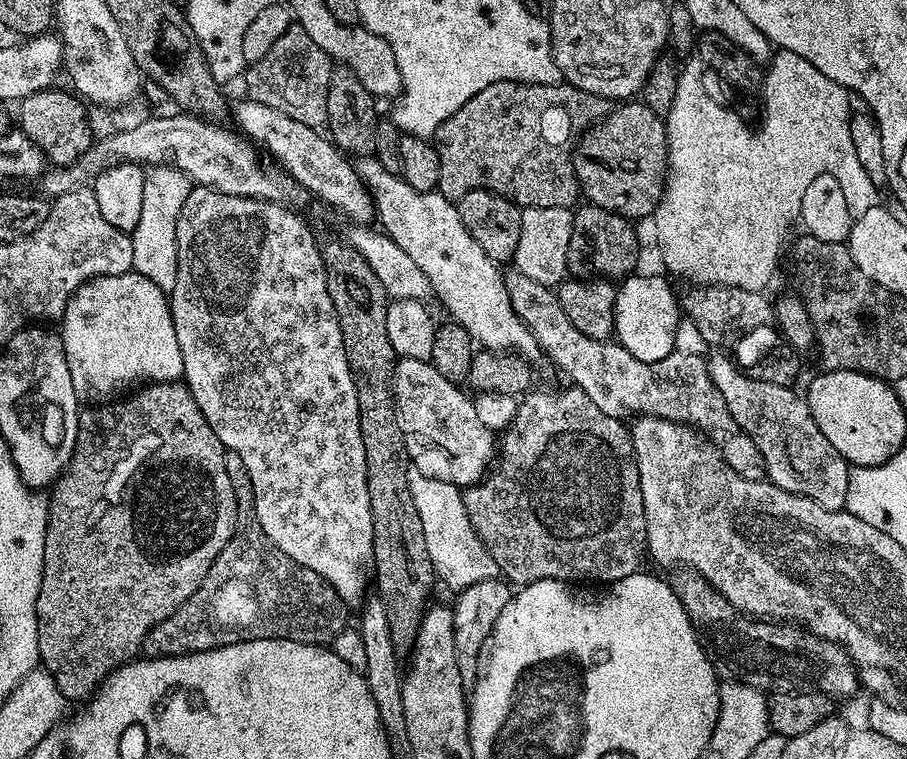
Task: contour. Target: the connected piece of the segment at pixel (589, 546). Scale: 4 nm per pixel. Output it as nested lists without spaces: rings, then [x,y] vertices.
[[[567,386],[561,392],[534,392],[529,391],[527,395],[519,401],[517,406],[517,413],[514,414],[513,421],[510,422],[508,428],[504,429],[502,435],[498,440],[498,463],[484,476],[483,479],[477,481],[463,489],[462,495],[464,498],[464,506],[466,514],[470,518],[470,522],[474,526],[476,536],[483,542],[488,553],[494,558],[496,565],[500,567],[500,576],[503,577],[509,585],[523,586],[526,584],[533,584],[534,582],[542,582],[543,580],[562,580],[565,582],[576,582],[572,580],[604,580],[605,585],[613,584],[616,580],[626,578],[630,574],[641,571],[642,564],[640,564],[640,552],[642,556],[642,549],[645,547],[644,542],[644,507],[642,506],[642,490],[640,489],[640,479],[638,478],[638,466],[636,465],[636,453],[632,450],[632,437],[629,429],[626,427],[623,419],[611,416],[610,414],[602,414],[602,410],[598,410],[598,406],[594,406],[594,402],[590,402],[590,398],[586,398],[586,394],[582,389],[575,386]]]

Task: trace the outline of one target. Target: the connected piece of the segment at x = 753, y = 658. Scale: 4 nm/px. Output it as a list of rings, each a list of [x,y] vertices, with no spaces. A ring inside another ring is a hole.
[[[680,571],[675,573],[675,575],[677,574],[676,580],[671,581],[672,589],[675,590],[676,597],[682,602],[701,644],[704,645],[708,661],[711,662],[712,669],[721,681],[737,680],[759,688],[768,694],[815,690],[823,692],[829,698],[852,696],[855,694],[856,688],[861,687],[860,677],[856,674],[852,658],[839,643],[823,640],[799,624],[773,622],[745,616],[737,612],[736,607],[721,592],[716,591],[712,585],[705,582],[698,572]]]

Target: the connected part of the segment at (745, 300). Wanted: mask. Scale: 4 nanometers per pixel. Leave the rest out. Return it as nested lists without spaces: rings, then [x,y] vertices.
[[[721,284],[692,286],[689,289],[682,296],[682,312],[694,322],[694,326],[698,326],[698,334],[702,334],[705,345],[732,344],[735,340],[742,339],[747,332],[756,332],[773,323],[774,304],[771,299],[767,300],[764,292]]]

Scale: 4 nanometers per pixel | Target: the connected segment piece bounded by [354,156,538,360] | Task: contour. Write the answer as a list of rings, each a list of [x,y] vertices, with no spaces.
[[[374,156],[359,157],[354,165],[370,192],[376,218],[379,225],[381,222],[384,234],[401,246],[426,274],[433,295],[444,302],[451,315],[449,317],[485,349],[517,353],[527,360],[537,355],[538,345],[534,334],[518,318],[510,302],[503,271],[498,270],[499,265],[490,259],[463,226],[456,204],[438,190],[414,191],[403,177],[384,170],[383,164]]]

